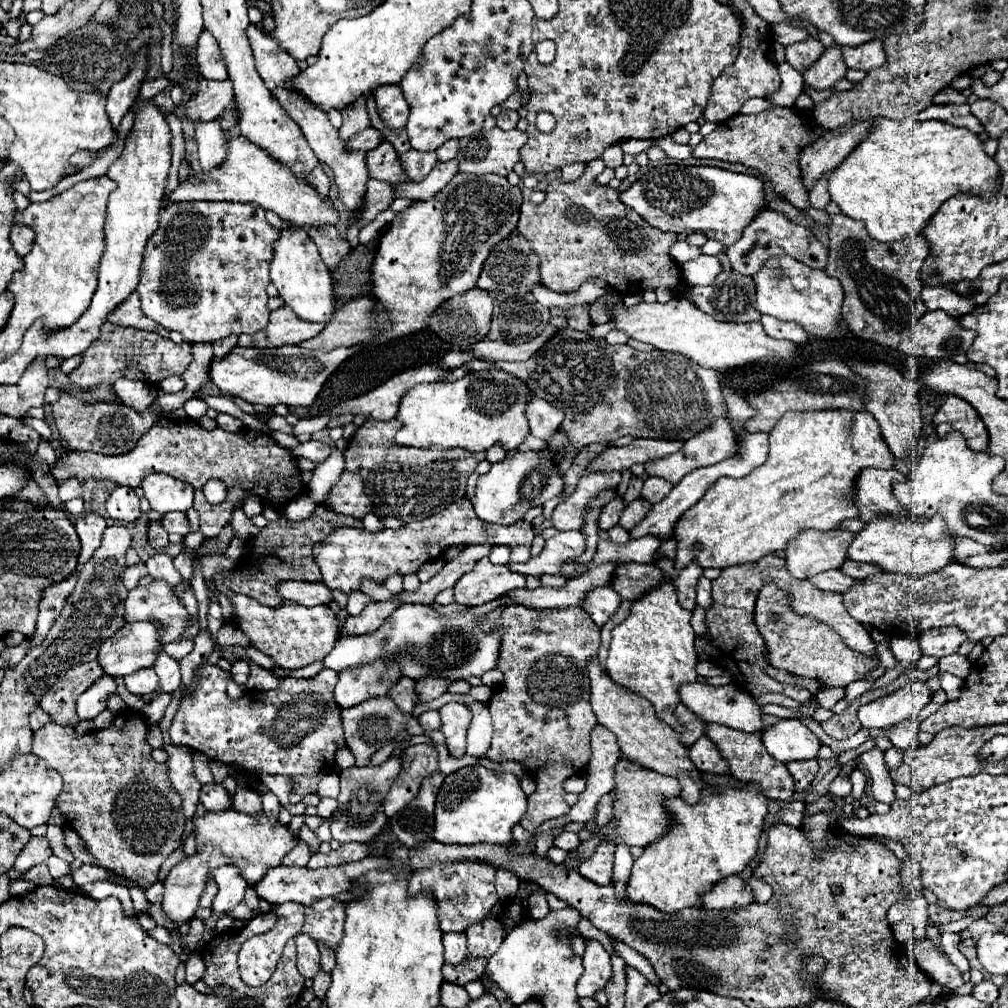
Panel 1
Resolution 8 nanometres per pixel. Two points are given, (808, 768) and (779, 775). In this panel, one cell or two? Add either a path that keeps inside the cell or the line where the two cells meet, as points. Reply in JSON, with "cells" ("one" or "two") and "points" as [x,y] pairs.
{"cells":"two","points":[[787,765],[787,768],[789,769],[791,776],[793,777],[796,791]]}

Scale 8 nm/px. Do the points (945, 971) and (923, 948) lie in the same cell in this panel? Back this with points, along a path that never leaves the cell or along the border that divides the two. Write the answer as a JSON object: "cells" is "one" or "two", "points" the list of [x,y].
{"cells":"one","points":[[932,960]]}

